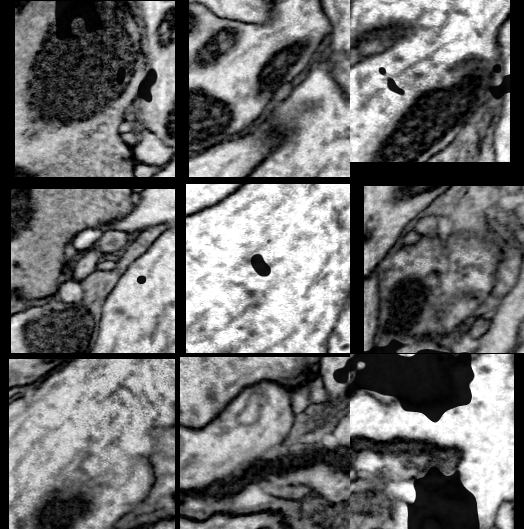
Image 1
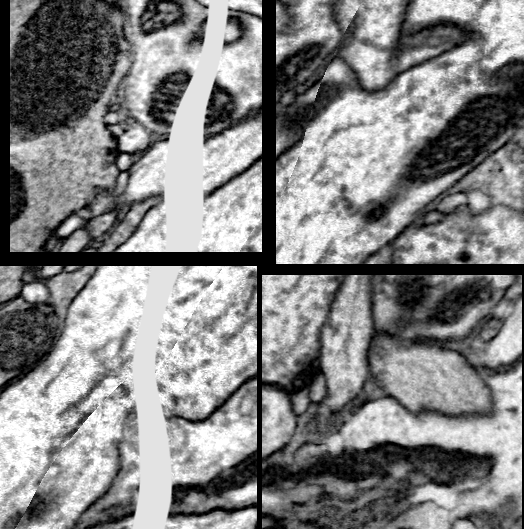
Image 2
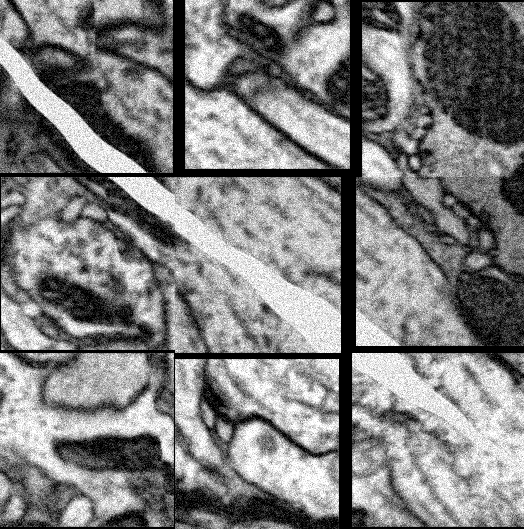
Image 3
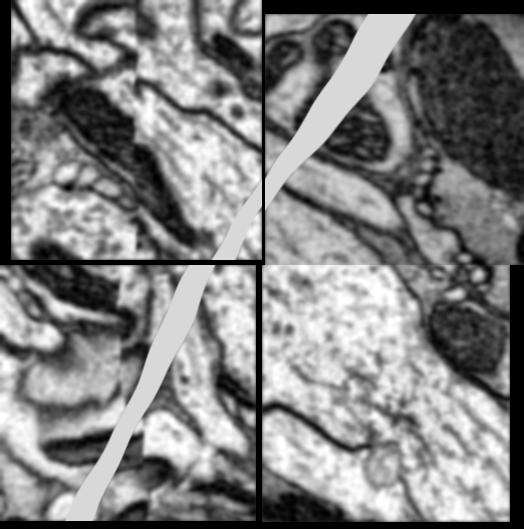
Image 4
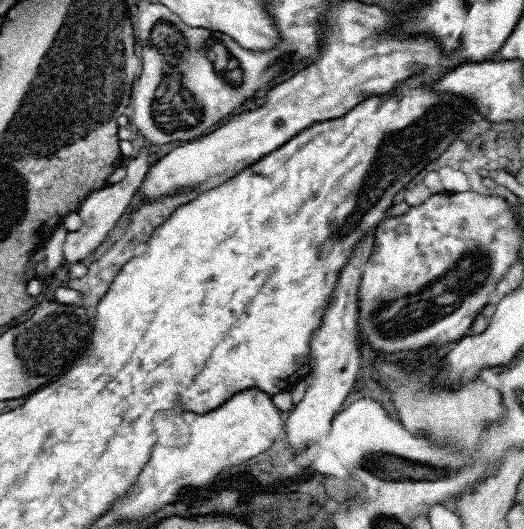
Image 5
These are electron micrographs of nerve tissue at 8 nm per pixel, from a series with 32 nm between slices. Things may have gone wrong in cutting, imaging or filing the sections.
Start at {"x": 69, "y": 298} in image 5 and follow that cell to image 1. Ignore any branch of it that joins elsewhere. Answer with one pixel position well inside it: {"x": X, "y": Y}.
{"x": 71, "y": 292}

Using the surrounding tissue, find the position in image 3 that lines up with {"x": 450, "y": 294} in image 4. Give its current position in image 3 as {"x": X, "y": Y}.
{"x": 466, "y": 260}

